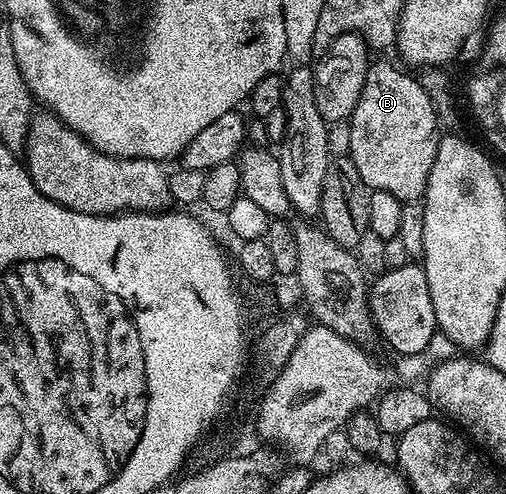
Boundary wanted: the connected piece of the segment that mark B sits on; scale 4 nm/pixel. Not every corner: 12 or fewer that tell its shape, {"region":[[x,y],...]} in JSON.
{"region":[[372,62],[349,158],[372,191],[422,200],[441,128],[420,80]]}

